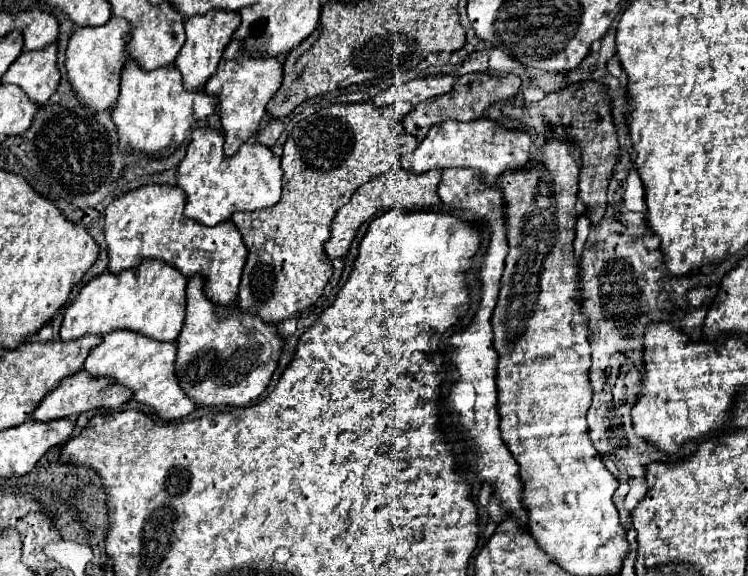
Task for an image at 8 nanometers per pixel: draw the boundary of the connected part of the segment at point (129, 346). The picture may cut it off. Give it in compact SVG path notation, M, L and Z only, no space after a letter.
M107 333L101 343L89 351L83 369L91 377L109 377L121 387L133 391L133 401L143 403L155 411L163 421L177 421L195 411L195 405L185 397L175 379L175 343L159 343L139 337L139 333Z

